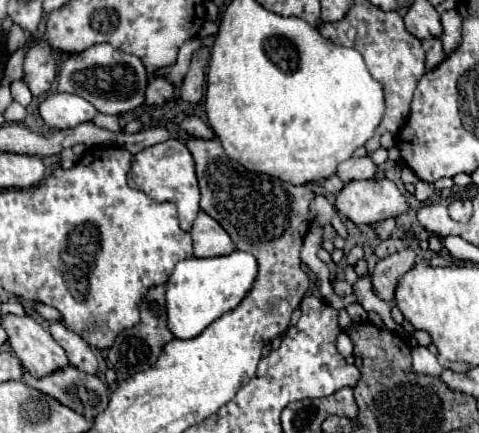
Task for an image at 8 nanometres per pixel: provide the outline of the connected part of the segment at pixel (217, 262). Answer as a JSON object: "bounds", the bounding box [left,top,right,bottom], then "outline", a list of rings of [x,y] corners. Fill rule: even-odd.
{"bounds":[167,250,257,340],"outline":[[[233,250],[225,256],[187,258],[177,262],[167,282],[167,324],[175,338],[189,340],[199,336],[211,322],[233,310],[251,290],[257,278],[257,260],[253,254]]]}

